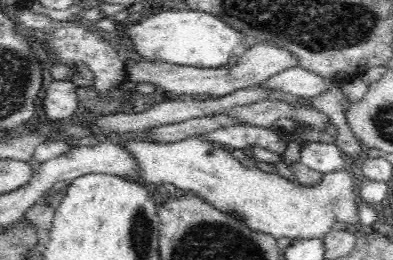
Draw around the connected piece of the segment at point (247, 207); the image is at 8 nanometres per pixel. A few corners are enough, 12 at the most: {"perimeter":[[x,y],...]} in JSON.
{"perimeter":[[194,136],[128,141],[173,184],[274,239],[359,222],[353,176],[304,186]]}

